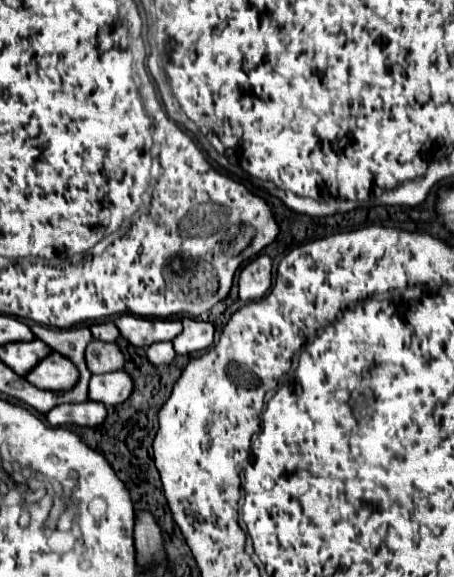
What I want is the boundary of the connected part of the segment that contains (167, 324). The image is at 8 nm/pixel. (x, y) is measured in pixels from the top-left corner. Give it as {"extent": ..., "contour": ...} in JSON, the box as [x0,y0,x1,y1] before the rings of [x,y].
{"extent":[114,315,180,347],"contour":[[[122,315],[114,319],[120,335],[134,347],[146,347],[158,341],[172,341],[180,331],[178,319],[144,319],[134,315]]]}

